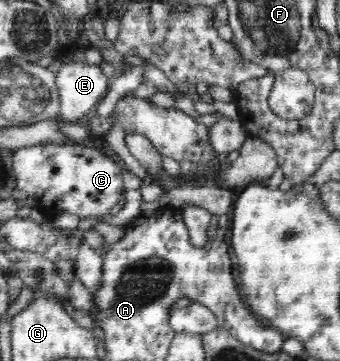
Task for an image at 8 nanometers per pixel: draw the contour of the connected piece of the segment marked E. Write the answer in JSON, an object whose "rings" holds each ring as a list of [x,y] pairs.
{"rings":[[[76,61],[62,64],[56,72],[60,98],[58,119],[81,124],[95,113],[99,102],[109,90],[110,82],[99,65]]]}

